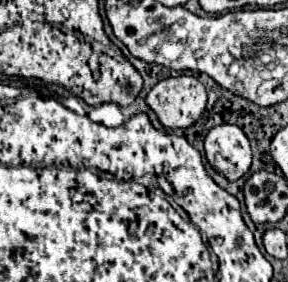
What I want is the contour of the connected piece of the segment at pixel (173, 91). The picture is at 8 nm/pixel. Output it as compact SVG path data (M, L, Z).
M174 76L160 80L146 96L146 104L154 110L164 128L192 126L206 106L206 88L194 76Z

